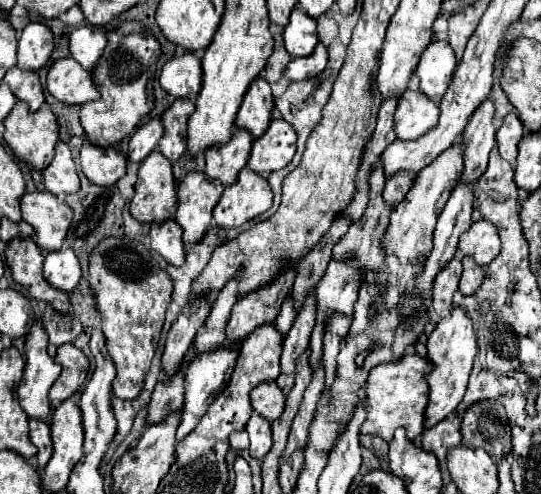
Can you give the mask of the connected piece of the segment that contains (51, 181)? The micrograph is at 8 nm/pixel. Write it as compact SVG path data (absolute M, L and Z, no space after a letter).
M66 143L56 145L56 155L52 163L42 171L44 185L50 193L54 195L68 195L78 191L80 181L78 181L78 171L70 153L70 147Z

